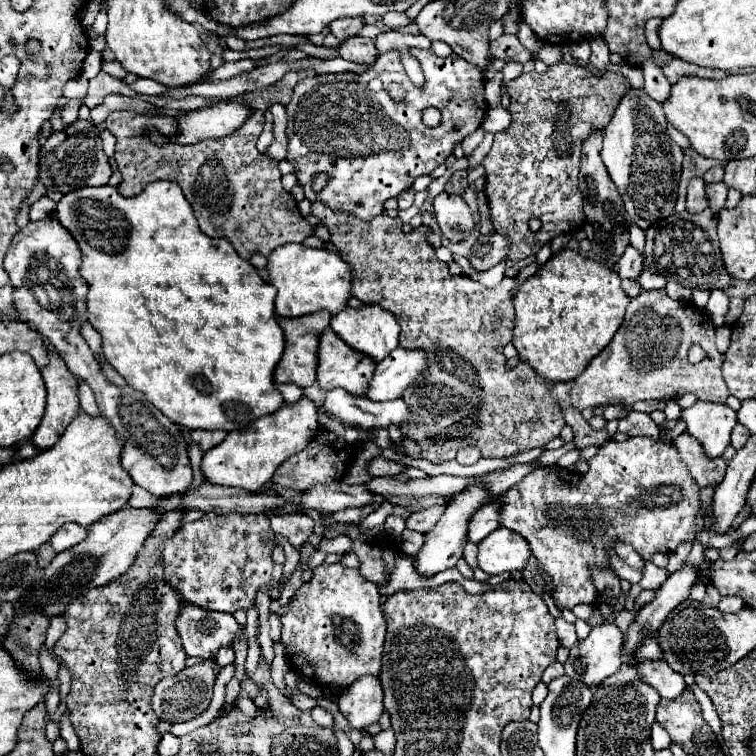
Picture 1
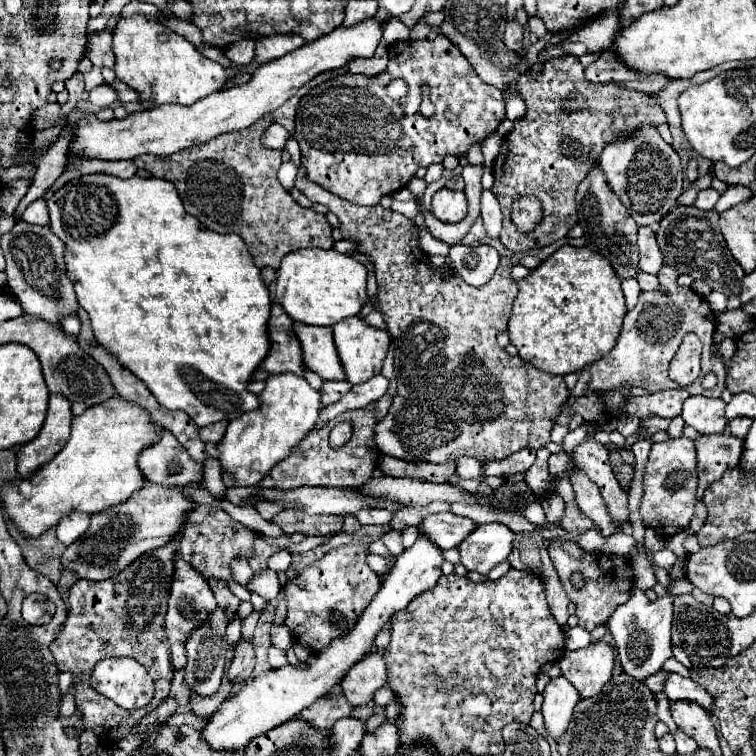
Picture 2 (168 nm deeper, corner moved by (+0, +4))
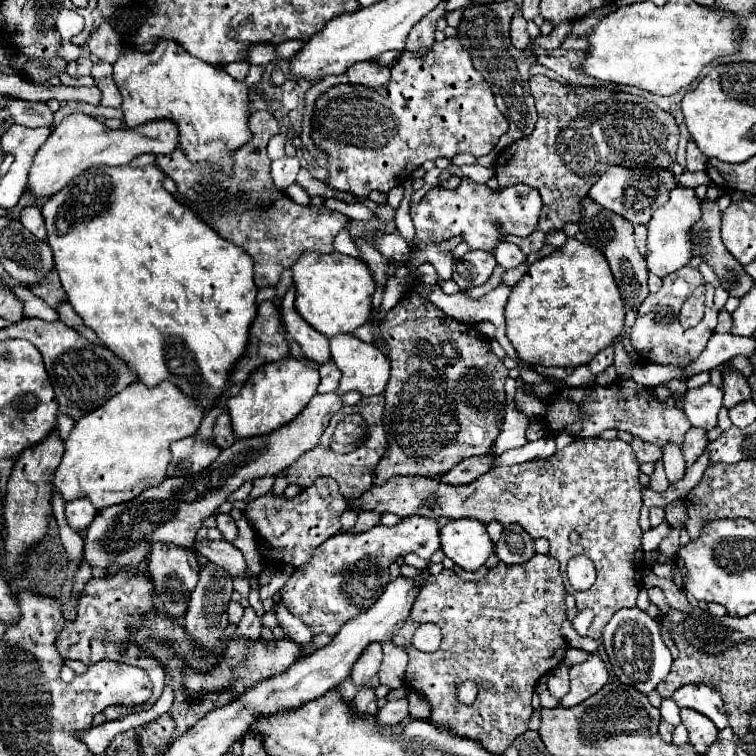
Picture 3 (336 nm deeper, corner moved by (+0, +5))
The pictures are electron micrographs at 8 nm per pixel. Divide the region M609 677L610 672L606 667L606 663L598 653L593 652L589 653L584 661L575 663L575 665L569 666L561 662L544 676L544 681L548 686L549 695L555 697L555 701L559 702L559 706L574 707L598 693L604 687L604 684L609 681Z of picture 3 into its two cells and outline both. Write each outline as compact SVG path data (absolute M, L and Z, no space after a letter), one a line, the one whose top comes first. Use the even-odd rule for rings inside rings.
M589 653L584 661L569 666L570 690L559 706L574 707L598 693L609 681L610 672L598 653Z
M561 662L544 676L544 681L548 686L549 695L555 697L556 702L561 701L561 697L565 697L570 690L569 665Z

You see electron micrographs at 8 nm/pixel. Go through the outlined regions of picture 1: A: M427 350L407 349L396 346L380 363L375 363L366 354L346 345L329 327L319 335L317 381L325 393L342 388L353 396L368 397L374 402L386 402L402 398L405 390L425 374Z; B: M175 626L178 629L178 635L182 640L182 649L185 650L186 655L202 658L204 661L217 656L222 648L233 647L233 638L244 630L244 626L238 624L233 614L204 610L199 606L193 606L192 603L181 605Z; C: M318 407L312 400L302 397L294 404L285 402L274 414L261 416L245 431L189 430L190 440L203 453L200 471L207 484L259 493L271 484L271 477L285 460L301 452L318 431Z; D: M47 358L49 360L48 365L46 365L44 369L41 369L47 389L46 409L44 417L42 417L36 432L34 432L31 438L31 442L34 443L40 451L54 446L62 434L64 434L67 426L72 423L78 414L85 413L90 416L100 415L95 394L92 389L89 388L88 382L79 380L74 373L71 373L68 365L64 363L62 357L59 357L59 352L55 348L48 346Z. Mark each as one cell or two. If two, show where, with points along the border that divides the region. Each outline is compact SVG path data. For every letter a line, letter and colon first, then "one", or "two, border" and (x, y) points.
A: two, border (377, 363), (369, 385), (366, 388), (366, 396)
B: one
C: two, border (227, 433), (221, 442), (203, 453)
D: two, border (80, 380), (78, 382), (78, 400), (79, 407), (83, 412)

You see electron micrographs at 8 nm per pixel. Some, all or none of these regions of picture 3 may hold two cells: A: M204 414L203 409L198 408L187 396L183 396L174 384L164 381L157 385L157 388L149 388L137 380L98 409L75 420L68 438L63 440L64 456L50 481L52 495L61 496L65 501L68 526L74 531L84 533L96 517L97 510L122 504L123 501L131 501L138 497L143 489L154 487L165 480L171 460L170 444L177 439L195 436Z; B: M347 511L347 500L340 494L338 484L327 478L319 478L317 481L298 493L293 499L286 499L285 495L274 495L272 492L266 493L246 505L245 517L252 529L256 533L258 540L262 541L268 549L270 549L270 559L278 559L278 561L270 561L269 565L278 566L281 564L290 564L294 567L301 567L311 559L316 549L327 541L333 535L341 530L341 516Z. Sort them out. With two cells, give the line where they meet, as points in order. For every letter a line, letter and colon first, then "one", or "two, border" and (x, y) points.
A: two, border (65, 504), (70, 500), (84, 496), (97, 509)
B: one

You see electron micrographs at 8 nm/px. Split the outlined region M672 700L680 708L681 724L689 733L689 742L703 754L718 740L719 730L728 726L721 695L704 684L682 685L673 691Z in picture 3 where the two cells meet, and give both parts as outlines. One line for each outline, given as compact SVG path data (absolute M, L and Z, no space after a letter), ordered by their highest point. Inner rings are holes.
M693 683L682 685L673 691L671 698L678 705L678 708L693 709L693 711L706 715L719 730L728 726L721 695L710 686Z
M680 708L681 724L689 733L689 742L698 754L703 754L718 740L719 729L706 715L693 709Z

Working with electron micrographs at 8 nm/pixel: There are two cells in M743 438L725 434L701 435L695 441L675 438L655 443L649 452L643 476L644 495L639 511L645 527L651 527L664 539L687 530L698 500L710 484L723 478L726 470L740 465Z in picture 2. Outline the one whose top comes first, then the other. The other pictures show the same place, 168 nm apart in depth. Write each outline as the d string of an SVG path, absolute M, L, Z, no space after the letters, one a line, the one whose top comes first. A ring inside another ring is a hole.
M725 434L701 435L695 440L698 484L695 500L704 497L710 484L723 478L726 470L740 465L743 438Z
M675 438L655 443L649 452L643 476L644 495L639 511L645 527L651 527L664 539L687 530L695 511L697 477L697 451L690 438Z

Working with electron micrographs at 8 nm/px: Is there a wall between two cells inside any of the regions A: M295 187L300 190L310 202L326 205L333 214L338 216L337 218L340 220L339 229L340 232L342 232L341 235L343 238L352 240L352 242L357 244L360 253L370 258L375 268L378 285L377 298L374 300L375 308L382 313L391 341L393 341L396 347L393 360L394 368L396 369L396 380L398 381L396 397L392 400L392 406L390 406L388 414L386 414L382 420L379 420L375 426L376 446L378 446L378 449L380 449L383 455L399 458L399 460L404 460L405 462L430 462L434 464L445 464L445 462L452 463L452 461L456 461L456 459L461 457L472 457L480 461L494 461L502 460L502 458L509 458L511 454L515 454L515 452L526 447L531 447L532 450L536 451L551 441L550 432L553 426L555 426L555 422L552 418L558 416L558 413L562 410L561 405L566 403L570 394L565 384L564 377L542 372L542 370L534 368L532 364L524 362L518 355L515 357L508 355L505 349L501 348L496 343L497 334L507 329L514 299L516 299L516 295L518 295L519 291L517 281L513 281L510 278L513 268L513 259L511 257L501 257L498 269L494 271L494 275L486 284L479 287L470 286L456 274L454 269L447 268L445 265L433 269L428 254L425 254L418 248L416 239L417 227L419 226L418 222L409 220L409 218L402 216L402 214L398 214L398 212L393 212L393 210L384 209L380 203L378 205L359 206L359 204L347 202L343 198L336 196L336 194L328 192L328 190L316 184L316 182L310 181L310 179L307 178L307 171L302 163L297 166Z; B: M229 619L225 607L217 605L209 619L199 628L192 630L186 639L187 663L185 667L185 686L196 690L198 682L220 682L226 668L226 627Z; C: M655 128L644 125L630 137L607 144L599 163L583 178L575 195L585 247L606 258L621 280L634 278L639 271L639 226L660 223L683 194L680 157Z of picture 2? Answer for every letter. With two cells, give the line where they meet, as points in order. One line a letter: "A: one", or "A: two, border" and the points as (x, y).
A: one
B: one
C: two, border (599, 162), (605, 183), (614, 192), (638, 227)

